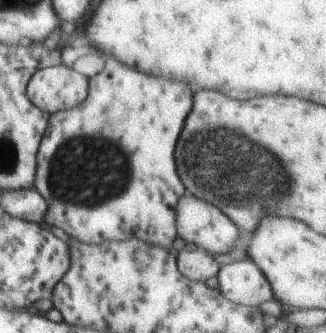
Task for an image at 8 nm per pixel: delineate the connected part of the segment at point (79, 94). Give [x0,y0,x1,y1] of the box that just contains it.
[27,64,89,112]

